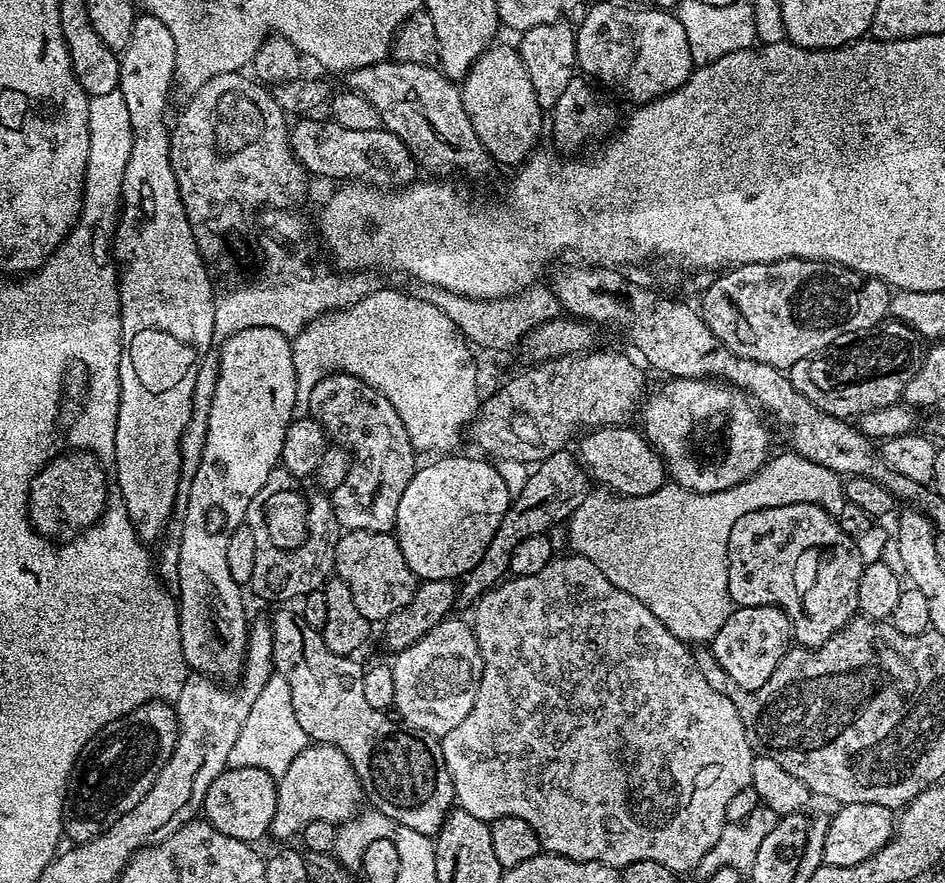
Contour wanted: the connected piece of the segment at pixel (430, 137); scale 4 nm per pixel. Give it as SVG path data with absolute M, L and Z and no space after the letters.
M383 60L370 66L362 66L347 73L347 87L358 93L366 102L378 110L378 118L387 132L398 134L402 142L410 150L417 165L424 168L425 173L436 178L452 178L457 172L460 176L484 176L491 168L494 161L482 146L478 134L474 134L474 126L470 126L470 118L466 118L466 106L462 106L460 88L457 81L448 79L439 67L432 64L415 64L414 62L398 62L397 60Z

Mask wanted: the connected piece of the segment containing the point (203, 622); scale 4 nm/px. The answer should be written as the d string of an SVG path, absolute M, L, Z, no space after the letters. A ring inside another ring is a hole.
M254 326L250 330L240 330L238 334L223 337L221 344L224 345L220 352L218 348L220 365L214 386L214 398L210 402L206 446L202 446L202 458L194 474L194 482L188 485L188 501L180 524L178 607L180 645L189 669L209 678L236 678L244 667L250 616L244 613L241 585L234 582L226 563L226 542L230 534L234 534L234 530L238 530L238 526L245 523L254 494L258 494L258 490L266 486L272 472L280 464L282 438L286 438L286 430L297 415L296 379L292 341L278 330L270 330L270 326Z

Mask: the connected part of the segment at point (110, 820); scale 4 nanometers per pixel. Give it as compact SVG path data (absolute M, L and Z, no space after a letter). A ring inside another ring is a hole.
M151 700L98 730L72 768L64 802L63 835L69 836L73 845L84 844L108 832L122 814L134 810L174 754L179 729L175 707L163 700Z

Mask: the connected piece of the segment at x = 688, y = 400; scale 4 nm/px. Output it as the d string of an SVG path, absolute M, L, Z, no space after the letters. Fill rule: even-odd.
M668 378L642 404L643 435L663 458L665 471L673 483L692 492L714 493L730 489L748 480L764 467L769 459L768 428L761 409L738 388L710 380L678 380Z

